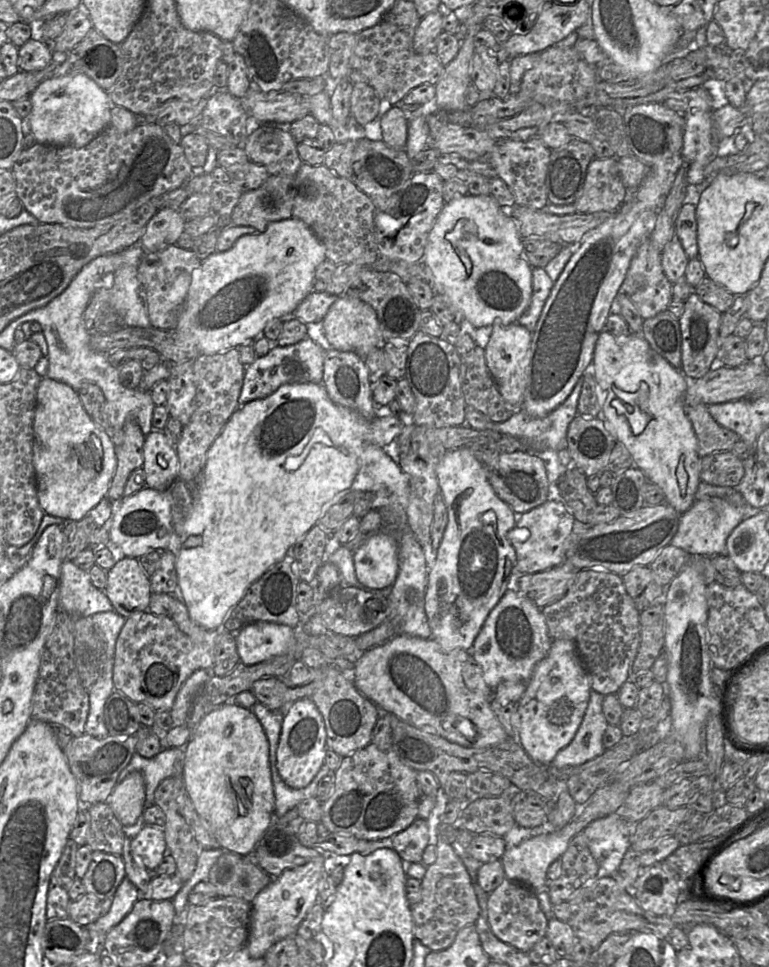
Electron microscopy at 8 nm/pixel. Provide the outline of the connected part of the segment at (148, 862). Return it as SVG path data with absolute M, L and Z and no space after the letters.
M145 824L131 838L131 850L145 868L153 872L150 877L157 876L157 867L167 851L164 829L155 824Z

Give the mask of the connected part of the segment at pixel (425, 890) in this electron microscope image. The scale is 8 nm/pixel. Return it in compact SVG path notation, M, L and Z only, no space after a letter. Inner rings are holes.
M438 839L436 860L427 867L421 880L421 900L411 906L414 939L418 939L431 951L447 949L457 933L473 925L480 915L480 907L471 877L454 846Z

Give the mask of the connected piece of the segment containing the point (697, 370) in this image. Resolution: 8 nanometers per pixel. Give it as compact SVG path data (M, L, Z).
M691 293L684 302L684 311L679 318L681 331L682 372L689 380L697 380L706 375L717 362L719 347L719 328L722 313L703 302L696 293Z

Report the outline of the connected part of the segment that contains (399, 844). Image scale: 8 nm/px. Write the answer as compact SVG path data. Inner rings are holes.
M417 818L409 827L391 839L392 849L404 863L421 863L423 852L430 843L429 821Z

